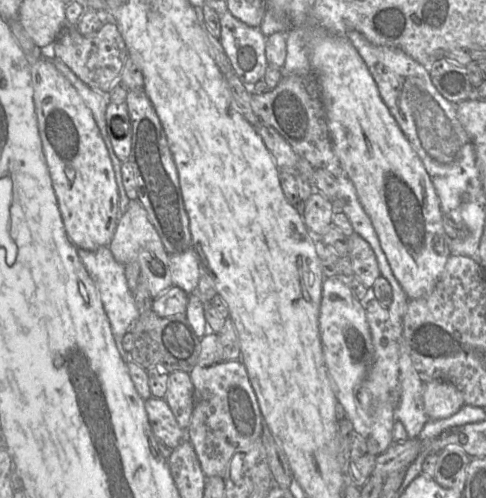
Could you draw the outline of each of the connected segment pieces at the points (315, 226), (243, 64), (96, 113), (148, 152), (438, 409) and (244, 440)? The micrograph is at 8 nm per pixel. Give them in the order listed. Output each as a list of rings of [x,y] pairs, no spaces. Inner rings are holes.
[[[314,190],[312,195],[305,202],[302,219],[311,233],[322,235],[328,227],[333,226],[333,214],[332,201],[327,199],[319,191]]]
[[[267,9],[263,21],[259,27],[250,27],[235,18],[230,11],[219,14],[221,23],[221,34],[218,39],[231,62],[235,74],[246,85],[255,85],[263,80],[268,62],[265,54],[266,39],[276,32],[288,32],[288,25],[285,21],[275,16]]]
[[[54,60],[53,62],[56,68],[65,76],[65,78],[67,78],[67,80],[77,90],[78,94],[80,95],[86,106],[90,109],[92,116],[100,130],[101,136],[107,147],[109,156],[112,161],[113,169],[115,172],[115,178],[119,193],[119,219],[120,219],[120,217],[125,212],[130,202],[130,199],[128,198],[125,192],[122,182],[122,173],[121,173],[122,162],[116,156],[107,132],[106,110],[109,104],[109,100],[106,94],[108,93],[101,93],[91,88],[84,82],[82,82],[68,66],[66,66],[60,60]]]
[[[143,89],[130,90],[125,102],[128,106],[132,125],[132,143],[128,161],[132,163],[136,176],[138,191],[137,200],[146,210],[147,217],[159,234],[167,253],[169,255],[181,253],[192,247],[192,237],[189,227],[189,218],[185,210],[180,189],[178,171],[168,145],[167,137],[155,108]]]
[[[432,380],[423,385],[423,404],[431,420],[452,416],[466,403],[461,391],[445,380]]]
[[[224,360],[211,366],[196,365],[190,371],[194,386],[194,407],[186,430],[206,478],[224,477],[235,453],[247,451],[260,439],[262,414],[246,367],[241,360]]]

